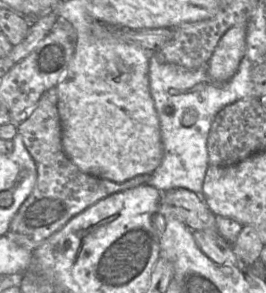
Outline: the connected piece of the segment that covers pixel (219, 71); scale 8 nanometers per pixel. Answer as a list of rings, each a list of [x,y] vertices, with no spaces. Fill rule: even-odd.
[[[247,25],[229,28],[219,40],[206,66],[215,81],[225,82],[236,73],[245,54]]]

